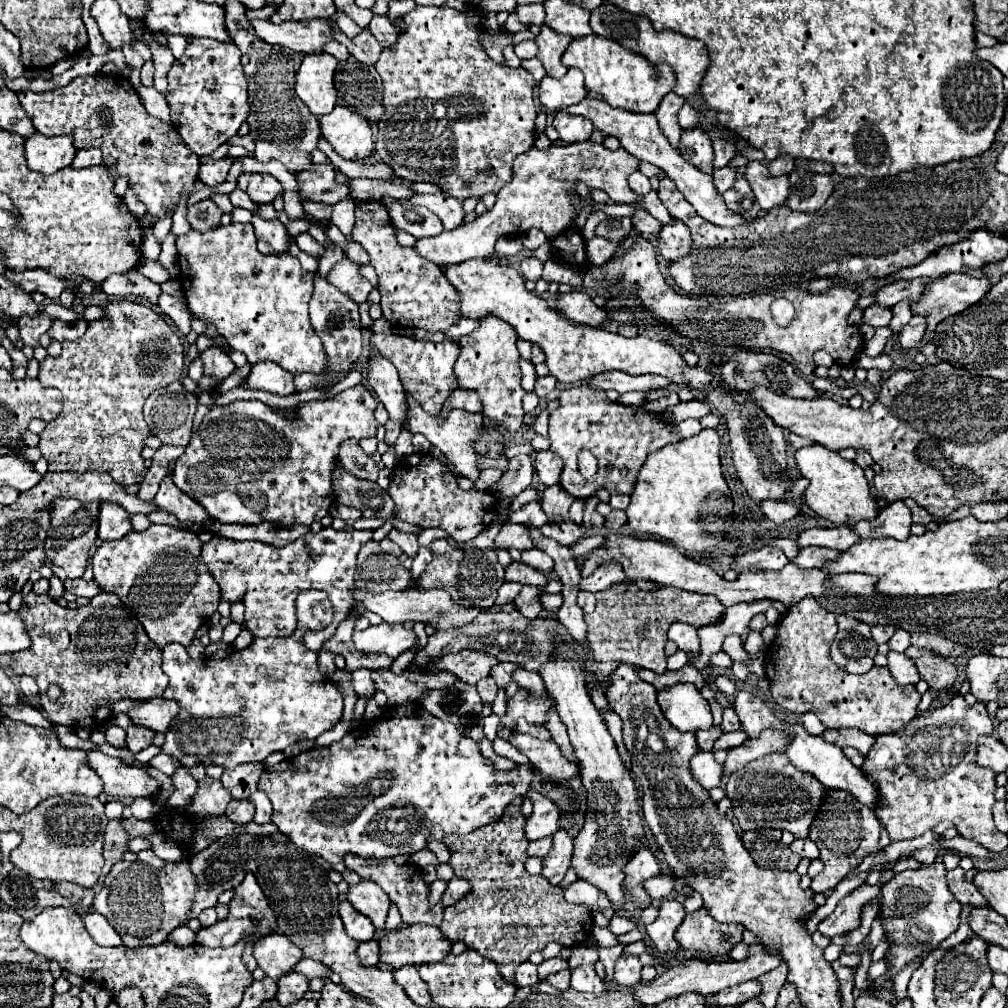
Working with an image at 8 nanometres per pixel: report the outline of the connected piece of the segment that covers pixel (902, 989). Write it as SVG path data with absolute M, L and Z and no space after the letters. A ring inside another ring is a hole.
M914 962L914 964L906 966L904 970L900 970L900 972L896 974L896 980L894 980L894 992L896 992L896 1000L894 1000L894 1002L900 1002L900 1000L904 1000L904 998L908 996L908 994L906 994L906 986L908 986L908 980L910 980L912 972L914 972L918 966L920 966L920 962Z

